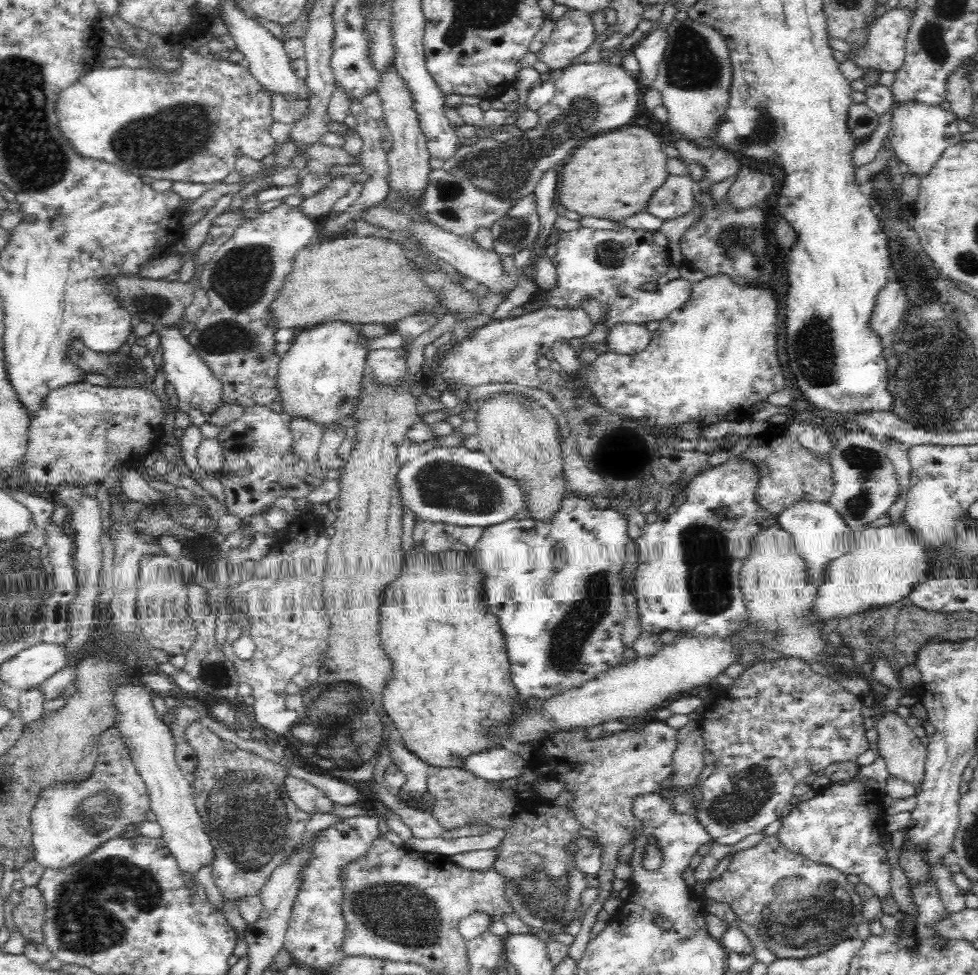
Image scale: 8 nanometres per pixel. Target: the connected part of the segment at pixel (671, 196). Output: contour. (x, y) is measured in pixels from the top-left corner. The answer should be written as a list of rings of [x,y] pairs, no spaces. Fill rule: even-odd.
[[[669,174],[667,180],[652,194],[643,212],[662,221],[685,216],[694,207],[696,186],[689,176]]]

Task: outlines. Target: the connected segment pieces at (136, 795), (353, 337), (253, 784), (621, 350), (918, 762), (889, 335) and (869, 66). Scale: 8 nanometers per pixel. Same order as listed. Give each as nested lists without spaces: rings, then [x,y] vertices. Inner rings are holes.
[[[112,726],[100,734],[99,756],[97,765],[90,778],[84,782],[72,785],[70,783],[58,783],[47,788],[40,793],[40,798],[36,802],[34,810],[31,812],[31,829],[33,832],[32,844],[34,847],[36,862],[45,869],[60,870],[68,868],[91,852],[94,852],[101,844],[111,838],[120,837],[125,832],[125,827],[140,820],[147,820],[146,813],[150,810],[146,785],[138,775],[132,760],[128,755],[126,745],[122,743],[122,737]]]
[[[344,322],[322,323],[294,337],[289,350],[281,356],[276,374],[276,389],[278,389],[279,400],[282,402],[281,416],[287,422],[296,417],[302,417],[310,419],[313,424],[327,427],[352,415],[362,390],[362,372],[368,367],[366,354],[370,350],[364,347],[367,340],[356,331],[354,325]]]
[[[197,722],[190,723],[185,728],[185,740],[195,751],[194,756],[198,761],[193,772],[196,780],[191,785],[198,814],[215,850],[211,866],[212,878],[220,894],[232,904],[238,905],[244,897],[259,896],[272,870],[282,864],[284,858],[288,858],[302,842],[302,834],[311,814],[300,810],[286,794],[284,778],[287,776],[287,769],[284,766],[239,748],[227,751],[218,735]]]
[[[618,322],[608,327],[608,348],[618,354],[636,354],[648,346],[650,334],[644,324]]]
[[[886,711],[875,723],[877,730],[877,750],[886,762],[886,769],[890,777],[900,779],[912,786],[923,783],[925,775],[925,763],[927,760],[927,749],[920,738],[906,724],[904,717],[895,711]]]
[[[892,279],[888,280],[876,297],[870,324],[886,347],[889,347],[894,334],[898,332],[909,301],[906,294],[906,284],[900,279]]]
[[[894,7],[888,9],[868,28],[866,40],[860,48],[851,49],[846,53],[846,60],[852,60],[858,68],[866,71],[896,72],[902,68],[905,59],[906,34],[910,26],[910,7]]]

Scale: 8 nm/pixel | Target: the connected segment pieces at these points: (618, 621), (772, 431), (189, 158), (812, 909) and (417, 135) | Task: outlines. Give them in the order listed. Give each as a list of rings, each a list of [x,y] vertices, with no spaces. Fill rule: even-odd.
[[[566,496],[562,501],[561,509],[547,523],[532,519],[517,520],[512,518],[506,520],[506,522],[484,528],[472,551],[477,565],[485,574],[485,600],[487,600],[490,613],[498,617],[499,626],[508,650],[507,654],[510,658],[510,666],[512,666],[512,680],[514,680],[514,687],[516,687],[519,699],[522,702],[527,702],[531,697],[534,699],[548,699],[570,688],[580,687],[584,682],[597,678],[600,672],[604,672],[612,666],[617,666],[623,660],[623,652],[625,651],[624,622],[628,612],[625,605],[621,573],[626,560],[625,547],[628,539],[626,517],[620,511],[609,508],[597,509],[593,507],[590,499],[584,500],[574,496]]]
[[[787,420],[784,424],[768,428],[764,433],[752,438],[748,449],[736,456],[736,459],[746,461],[756,469],[758,473],[758,486],[755,490],[756,503],[765,511],[776,516],[781,515],[783,510],[800,501],[828,503],[833,492],[833,466],[829,457],[830,452],[824,456],[818,456],[813,450],[802,446],[796,438],[790,435],[792,423],[792,420]]]
[[[189,45],[184,46],[181,50],[181,65],[174,70],[162,72],[160,70],[152,70],[151,68],[133,69],[126,65],[113,67],[109,69],[102,68],[97,65],[85,75],[82,75],[72,86],[61,90],[58,94],[54,109],[56,109],[56,117],[58,117],[58,129],[63,135],[75,154],[85,160],[96,160],[106,162],[114,166],[129,171],[138,177],[150,177],[151,179],[169,180],[171,182],[192,182],[200,183],[220,183],[231,171],[235,170],[235,161],[238,157],[238,151],[248,158],[262,161],[262,158],[273,154],[275,150],[275,140],[271,136],[274,120],[270,114],[270,106],[272,99],[266,93],[266,90],[260,86],[260,83],[251,75],[246,65],[242,63],[233,63],[228,60],[219,60],[216,56],[197,54],[195,49]]]
[[[775,833],[766,835],[754,847],[736,852],[728,869],[705,884],[702,896],[728,904],[740,920],[756,928],[766,947],[780,959],[814,956],[843,939],[856,936],[864,904],[856,892],[856,886],[848,882],[842,871],[784,849]]]
[[[390,67],[383,74],[376,89],[382,99],[387,129],[390,132],[391,140],[394,141],[392,150],[387,152],[387,162],[389,165],[389,188],[396,194],[396,198],[384,200],[382,206],[389,208],[393,214],[406,216],[415,224],[434,224],[422,209],[422,198],[424,198],[424,191],[428,186],[432,172],[429,164],[431,155],[428,151],[426,136],[419,127],[418,115],[412,109],[412,97],[410,97],[406,84],[402,82],[402,78],[398,76],[394,67]]]

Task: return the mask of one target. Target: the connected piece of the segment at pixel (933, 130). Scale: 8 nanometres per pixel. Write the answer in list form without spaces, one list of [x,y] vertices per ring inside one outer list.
[[[893,103],[893,113],[888,131],[889,139],[896,156],[902,160],[902,172],[905,176],[916,176],[919,180],[926,178],[944,150],[961,142],[961,132],[956,127],[957,117],[940,105],[930,106],[916,103]]]

